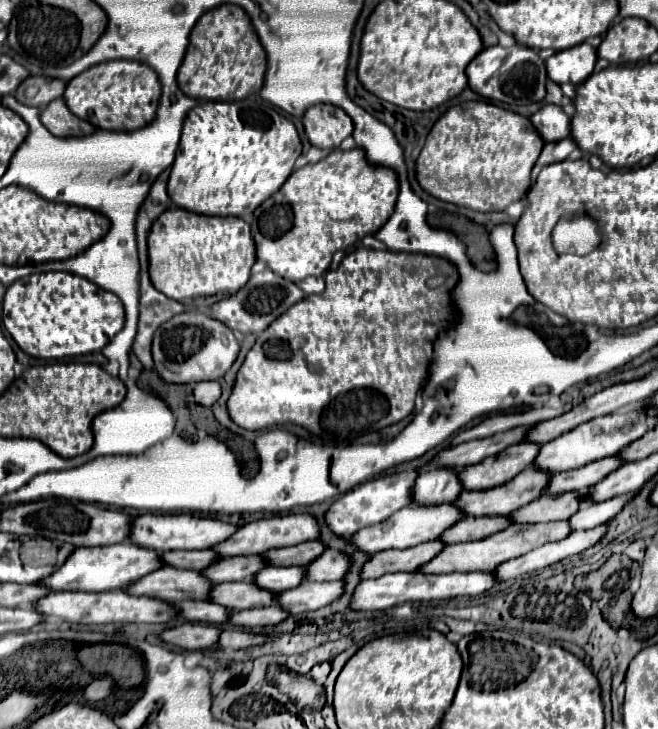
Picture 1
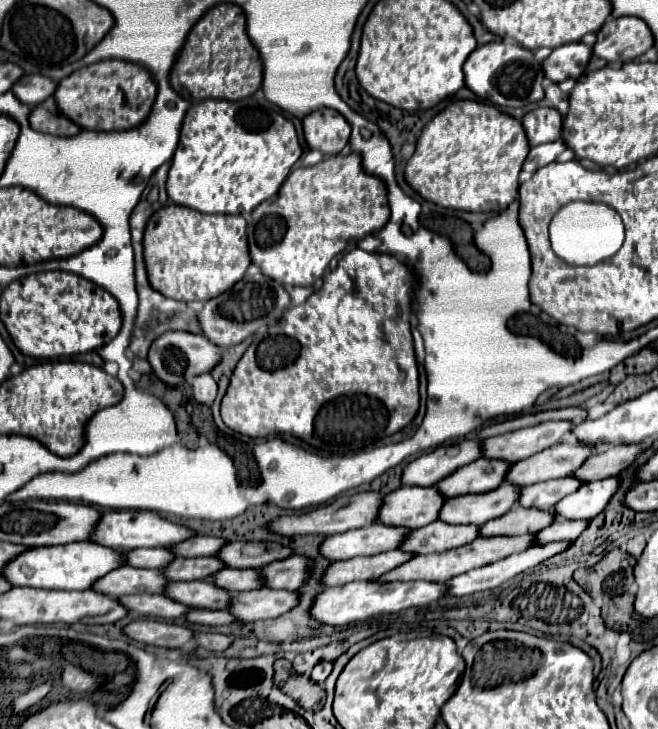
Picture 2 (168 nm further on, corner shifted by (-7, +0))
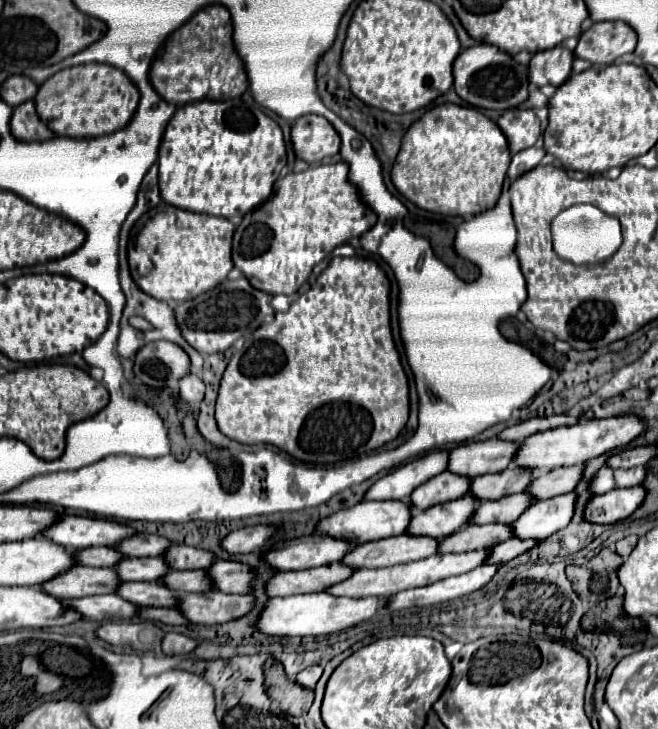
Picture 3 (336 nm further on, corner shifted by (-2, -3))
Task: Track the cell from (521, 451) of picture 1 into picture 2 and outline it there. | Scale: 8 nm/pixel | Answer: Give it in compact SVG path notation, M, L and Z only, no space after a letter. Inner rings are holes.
M478 458L472 464L458 468L452 476L446 476L442 482L436 484L436 488L446 498L488 492L490 488L498 488L498 484L502 484L502 472L506 472L508 466L510 464L502 460Z

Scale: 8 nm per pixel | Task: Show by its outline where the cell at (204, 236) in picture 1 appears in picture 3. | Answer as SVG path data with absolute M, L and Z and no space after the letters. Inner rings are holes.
M161 203L141 221L145 221L143 227L129 241L129 267L135 283L147 295L161 301L193 299L221 285L233 269L231 241L235 225L229 219L197 215Z

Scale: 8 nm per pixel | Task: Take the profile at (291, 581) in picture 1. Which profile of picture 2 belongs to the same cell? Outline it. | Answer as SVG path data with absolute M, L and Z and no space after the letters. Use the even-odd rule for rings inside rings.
M222 568L222 572L216 572L212 578L212 584L218 588L224 588L228 592L236 590L254 590L262 588L262 580L258 580L256 570L238 570L238 568Z

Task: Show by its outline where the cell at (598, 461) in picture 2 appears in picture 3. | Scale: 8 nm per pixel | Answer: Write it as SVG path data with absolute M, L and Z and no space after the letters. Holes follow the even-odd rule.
M585 465L541 467L541 469L533 467L533 481L529 491L533 493L535 501L571 493L583 479L583 473L585 473Z

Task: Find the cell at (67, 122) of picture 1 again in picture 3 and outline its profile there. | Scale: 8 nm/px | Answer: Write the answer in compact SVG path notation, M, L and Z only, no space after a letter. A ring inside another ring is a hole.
M33 101L15 107L11 117L11 131L21 141L47 141L55 137L55 133L49 127L45 127L45 123L39 119Z

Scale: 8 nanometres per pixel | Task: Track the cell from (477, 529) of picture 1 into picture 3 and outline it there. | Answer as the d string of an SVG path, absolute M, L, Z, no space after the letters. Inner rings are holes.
M397 535L389 539L379 539L373 543L363 543L353 547L353 551L343 559L353 567L391 567L399 563L411 563L427 559L437 553L441 539L423 537L423 535Z

